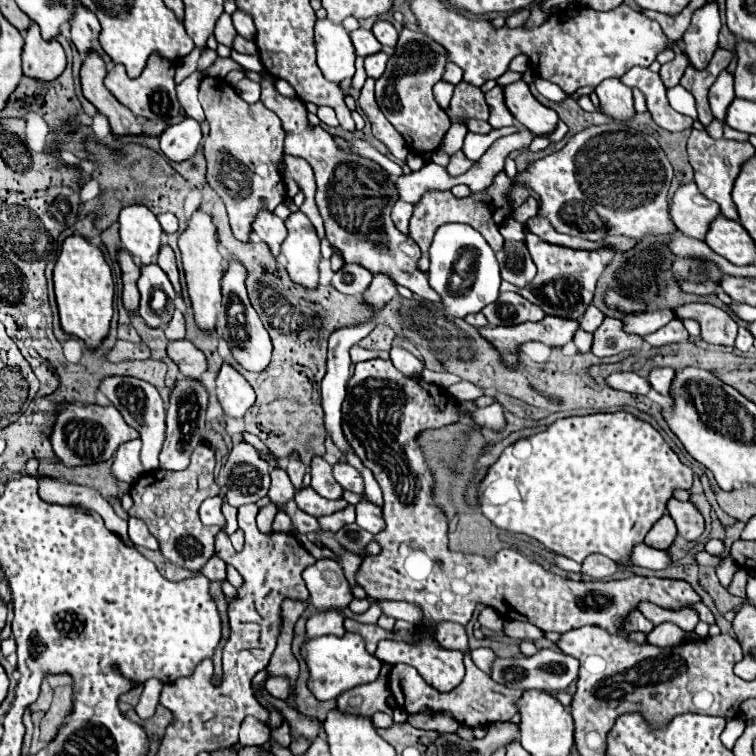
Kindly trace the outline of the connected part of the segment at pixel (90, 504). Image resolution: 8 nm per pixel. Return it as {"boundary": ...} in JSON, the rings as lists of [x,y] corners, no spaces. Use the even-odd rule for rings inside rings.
{"boundary":[[[39,478],[39,496],[49,504],[81,506],[81,508],[95,510],[105,520],[105,526],[113,534],[117,534],[127,546],[133,546],[127,534],[127,520],[119,518],[113,506],[97,490],[71,484],[65,480],[57,480],[57,478]]]}

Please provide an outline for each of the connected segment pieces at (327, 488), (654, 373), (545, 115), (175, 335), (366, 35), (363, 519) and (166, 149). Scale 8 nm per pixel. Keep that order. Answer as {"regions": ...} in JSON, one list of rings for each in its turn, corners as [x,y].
{"regions":[[[[315,456],[311,462],[311,488],[329,500],[343,498],[343,488],[333,480],[333,466]]],[[[653,368],[649,372],[649,384],[653,390],[657,390],[659,394],[667,394],[669,396],[669,388],[671,388],[671,380],[675,376],[673,368]]],[[[523,80],[507,84],[503,88],[503,94],[505,94],[505,106],[509,108],[509,112],[527,130],[539,136],[547,136],[555,130],[559,122],[557,112],[537,102],[535,96],[529,92],[529,86]]],[[[175,310],[173,320],[169,322],[169,326],[165,330],[165,336],[169,340],[183,340],[185,338],[185,318],[183,318],[183,314],[179,310]]],[[[353,30],[351,32],[351,40],[353,40],[353,46],[357,50],[357,56],[365,58],[365,56],[371,56],[375,52],[381,52],[381,44],[377,42],[377,38],[373,36],[371,30]]],[[[363,500],[355,508],[357,508],[357,524],[361,528],[365,528],[371,534],[379,534],[385,528],[385,520],[383,520],[379,506]]],[[[193,118],[169,126],[161,138],[161,152],[169,162],[185,162],[193,158],[201,146],[201,126]]]]}

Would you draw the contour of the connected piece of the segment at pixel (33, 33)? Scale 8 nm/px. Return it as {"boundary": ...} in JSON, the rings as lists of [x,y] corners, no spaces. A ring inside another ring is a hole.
{"boundary":[[[31,24],[25,34],[23,50],[23,74],[39,82],[53,82],[65,70],[65,52],[57,40],[45,42],[39,26]]]}

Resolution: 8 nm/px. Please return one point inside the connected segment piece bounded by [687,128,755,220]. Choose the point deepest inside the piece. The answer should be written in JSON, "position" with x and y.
{"position":[717,163]}

